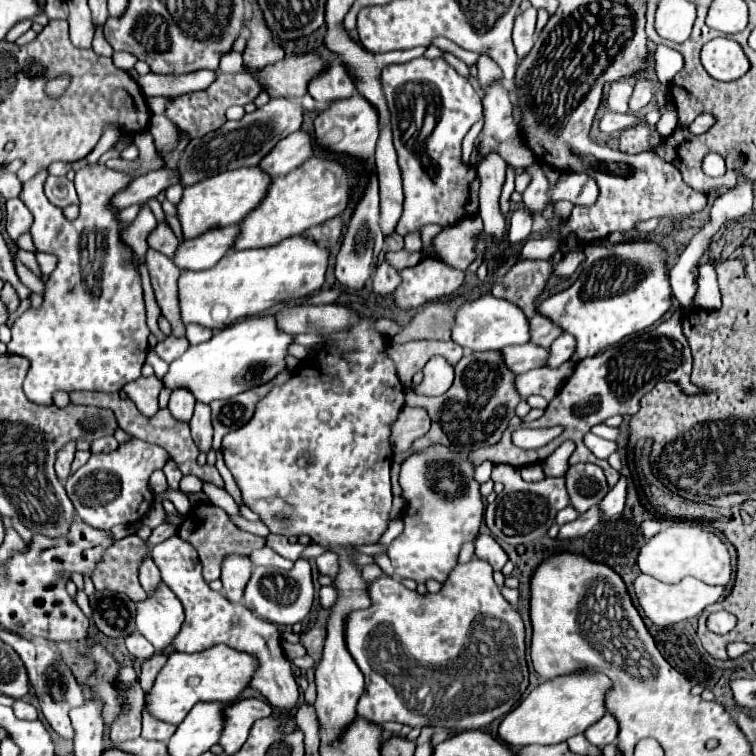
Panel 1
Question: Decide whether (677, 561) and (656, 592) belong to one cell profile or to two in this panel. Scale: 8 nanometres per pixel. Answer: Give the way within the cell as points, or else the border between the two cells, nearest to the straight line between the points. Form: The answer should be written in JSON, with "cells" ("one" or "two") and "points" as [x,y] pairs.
{"cells":"two","points":[[641,574],[649,575],[667,584],[680,583],[682,579],[693,577],[709,586],[724,586]]}

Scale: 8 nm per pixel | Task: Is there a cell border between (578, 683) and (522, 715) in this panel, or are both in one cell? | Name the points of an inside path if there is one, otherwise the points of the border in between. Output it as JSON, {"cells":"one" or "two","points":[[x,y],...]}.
{"cells":"one","points":[[573,705]]}

